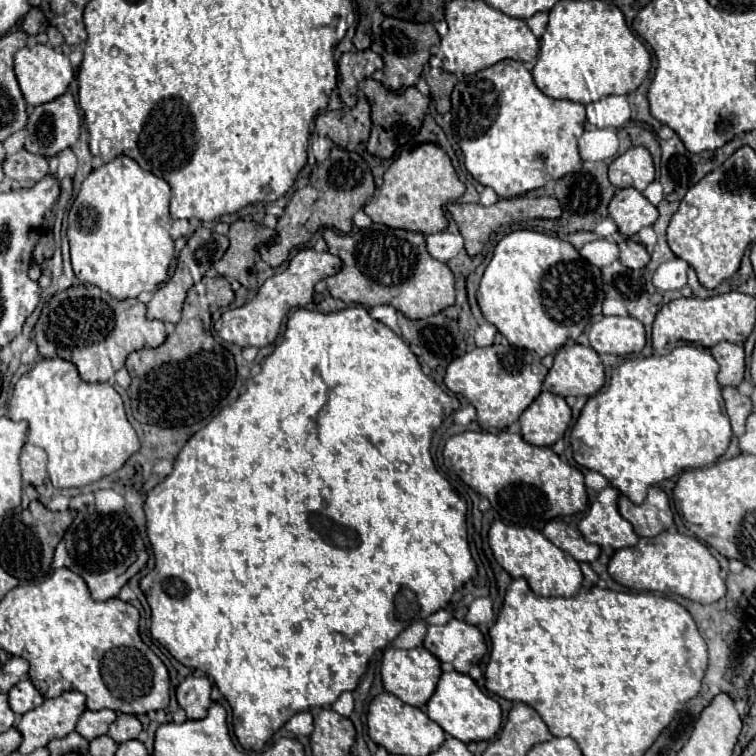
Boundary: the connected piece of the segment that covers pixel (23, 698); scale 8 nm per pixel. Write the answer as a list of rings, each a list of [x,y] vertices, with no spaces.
[[[29,678],[19,680],[19,682],[7,692],[7,696],[9,696],[9,706],[11,706],[11,710],[13,710],[17,716],[21,716],[21,714],[25,714],[25,712],[29,712],[29,710],[33,710],[33,708],[37,708],[37,706],[43,704],[43,696],[37,692],[37,688],[31,684]]]

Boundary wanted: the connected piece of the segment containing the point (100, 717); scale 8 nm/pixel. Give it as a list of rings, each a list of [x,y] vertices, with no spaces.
[[[85,710],[81,714],[81,718],[77,720],[77,732],[87,738],[87,740],[93,740],[97,736],[103,736],[107,734],[107,728],[109,724],[117,718],[117,714],[113,710],[97,710],[97,712],[91,712],[91,710]]]

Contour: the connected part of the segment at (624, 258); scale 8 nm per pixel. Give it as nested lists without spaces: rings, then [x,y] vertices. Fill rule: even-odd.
[[[625,238],[619,242],[619,260],[623,266],[627,266],[631,270],[639,270],[639,268],[647,266],[649,252],[645,250],[643,244],[639,244],[631,238]]]

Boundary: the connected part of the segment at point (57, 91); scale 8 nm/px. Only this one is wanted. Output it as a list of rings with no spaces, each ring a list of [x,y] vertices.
[[[35,44],[35,46],[25,46],[15,54],[15,76],[21,86],[25,102],[31,106],[39,106],[67,92],[73,80],[73,68],[63,52],[57,52],[47,44]]]

